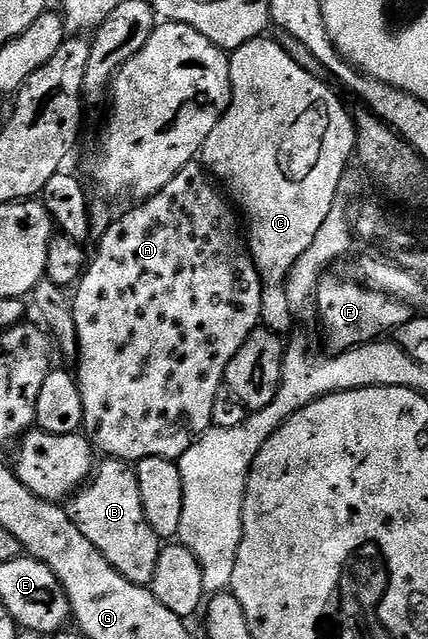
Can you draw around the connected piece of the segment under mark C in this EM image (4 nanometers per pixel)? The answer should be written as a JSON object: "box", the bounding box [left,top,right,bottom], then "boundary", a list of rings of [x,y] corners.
{"box":[199,36,357,336],"boundary":[[[269,36],[253,38],[229,54],[229,79],[233,85],[233,98],[211,136],[207,136],[199,158],[243,215],[249,254],[261,272],[264,329],[285,336],[295,322],[295,315],[287,306],[286,274],[310,247],[323,220],[338,201],[341,179],[347,173],[345,165],[349,158],[351,162],[357,148],[357,128],[353,124],[353,114],[345,111],[328,81],[299,68],[299,64],[283,52],[280,41],[273,39],[272,42]]]}

